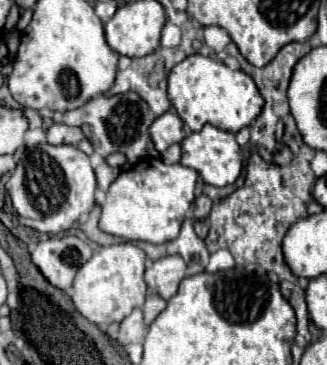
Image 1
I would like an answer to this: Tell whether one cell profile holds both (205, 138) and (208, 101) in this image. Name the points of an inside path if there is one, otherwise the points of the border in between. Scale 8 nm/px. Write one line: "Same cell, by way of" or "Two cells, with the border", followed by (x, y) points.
Two cells, with the border (194, 131), (200, 131), (202, 127), (210, 124), (218, 129), (236, 134)

